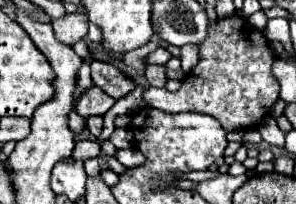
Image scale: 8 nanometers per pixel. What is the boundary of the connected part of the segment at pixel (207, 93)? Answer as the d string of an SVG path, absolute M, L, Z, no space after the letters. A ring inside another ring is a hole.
M239 16L217 20L209 28L205 44L199 44L201 60L187 74L183 86L177 92L163 88L147 88L143 100L169 114L201 112L209 114L229 132L255 128L265 116L269 116L273 102L279 98L279 82L271 72L275 54L269 48L265 36Z

